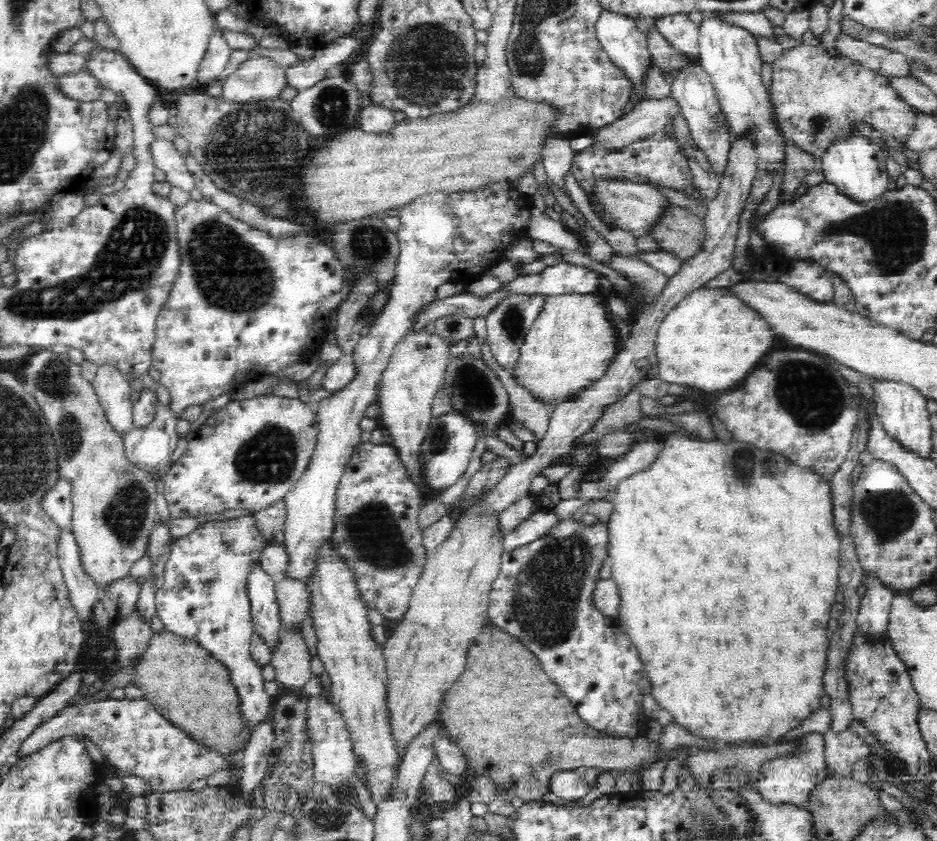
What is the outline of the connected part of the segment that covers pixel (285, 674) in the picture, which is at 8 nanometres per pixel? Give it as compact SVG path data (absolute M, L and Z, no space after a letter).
M288 633L273 648L271 664L276 671L275 682L300 692L313 678L311 660L300 633Z

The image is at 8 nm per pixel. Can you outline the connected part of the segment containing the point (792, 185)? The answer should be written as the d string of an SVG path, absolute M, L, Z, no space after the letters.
M775 113L770 114L770 121L772 121L774 129L776 129L776 135L782 141L784 153L785 177L783 178L782 196L784 194L790 195L792 191L796 190L796 186L800 186L803 183L802 180L804 180L806 174L818 168L818 158L814 154L799 148L793 140L790 140L783 133Z

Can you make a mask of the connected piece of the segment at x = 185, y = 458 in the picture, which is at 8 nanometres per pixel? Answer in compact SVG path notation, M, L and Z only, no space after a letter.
M273 393L250 400L230 401L212 412L186 444L186 452L164 477L165 498L172 518L204 516L224 510L247 508L252 513L283 500L310 463L317 439L314 409L299 398L282 398Z

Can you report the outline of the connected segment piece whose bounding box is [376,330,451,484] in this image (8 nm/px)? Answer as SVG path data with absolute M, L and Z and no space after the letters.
M412 330L400 339L392 358L380 379L376 403L380 405L380 420L390 444L400 452L400 459L406 463L410 476L420 484L419 448L425 439L432 414L431 407L440 387L440 378L451 358L446 341L436 333L428 334L422 330Z

